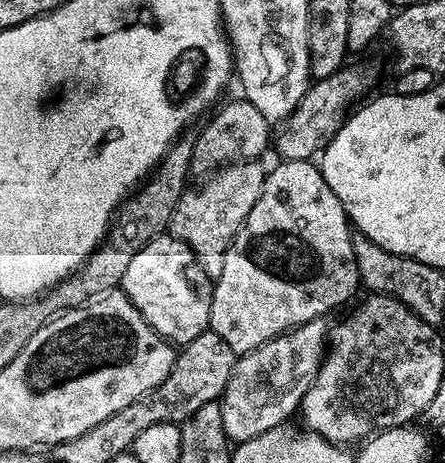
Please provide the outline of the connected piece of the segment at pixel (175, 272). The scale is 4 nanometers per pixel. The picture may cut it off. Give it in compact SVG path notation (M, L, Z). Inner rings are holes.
M170 235L154 237L148 245L141 247L137 255L133 255L133 260L129 262L129 268L125 270L121 291L138 307L153 328L158 331L164 339L171 342L176 347L189 344L197 335L208 332L211 324L211 303L206 296L199 294L199 289L195 286L195 269L197 262L195 252L190 249L181 239Z

